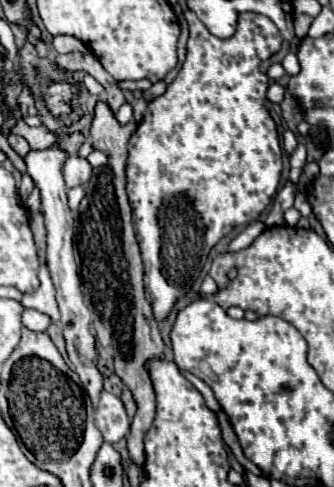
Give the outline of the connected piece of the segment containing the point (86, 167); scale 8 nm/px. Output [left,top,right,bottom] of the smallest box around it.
[64,158,92,188]

